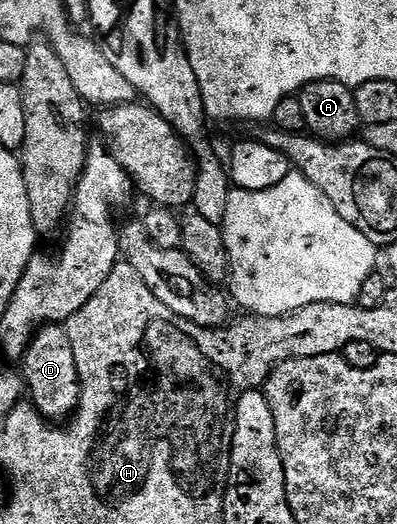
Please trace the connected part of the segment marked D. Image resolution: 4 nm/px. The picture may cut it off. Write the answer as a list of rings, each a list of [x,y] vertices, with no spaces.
[[[45,324],[37,330],[22,361],[22,375],[30,403],[45,420],[64,422],[75,413],[80,405],[80,375],[74,362],[74,346],[68,337],[67,327]]]

